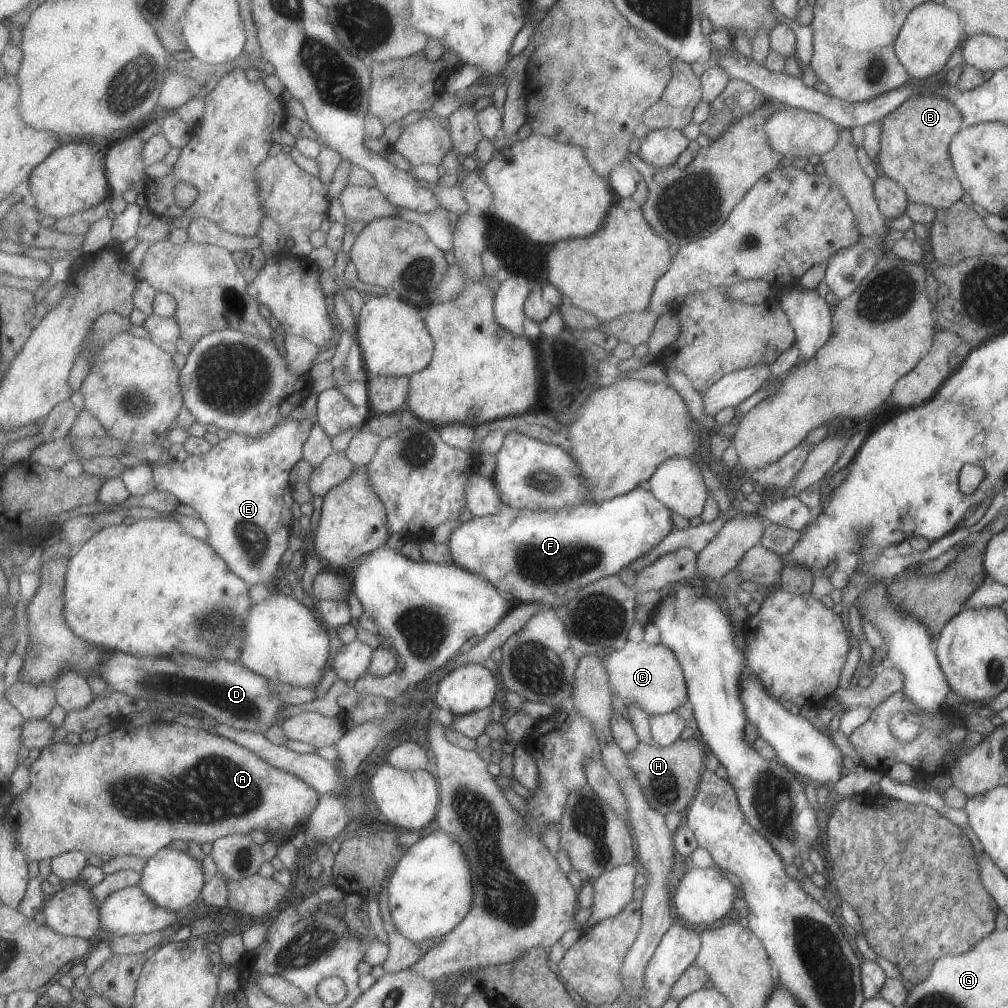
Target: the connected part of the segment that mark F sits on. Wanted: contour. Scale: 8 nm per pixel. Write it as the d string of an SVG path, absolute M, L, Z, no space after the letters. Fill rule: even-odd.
M640 486L625 495L601 503L572 505L563 509L535 511L509 507L499 515L476 517L461 524L451 536L450 550L458 565L484 575L506 597L520 598L524 603L552 601L570 590L584 588L610 575L616 575L637 558L646 557L652 548L672 530L672 511L652 491Z

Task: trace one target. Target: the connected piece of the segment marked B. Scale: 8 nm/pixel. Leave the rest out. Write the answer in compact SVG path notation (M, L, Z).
M918 93L881 119L878 160L883 176L874 182L875 197L886 219L902 217L908 203L947 209L964 196L949 151L952 137L964 127L961 112L946 97Z

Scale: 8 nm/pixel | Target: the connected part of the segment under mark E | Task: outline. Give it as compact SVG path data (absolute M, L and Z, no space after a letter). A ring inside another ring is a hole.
M315 393L304 402L307 418L303 422L290 417L271 433L261 437L230 433L225 441L219 442L207 455L190 454L185 461L170 459L167 463L154 464L158 490L170 491L183 504L189 504L202 516L210 530L208 542L215 546L232 570L252 586L265 584L273 589L283 574L282 560L284 554L290 550L290 538L293 535L292 506L296 504L292 470L305 458L305 446L319 417L319 402L320 395Z

